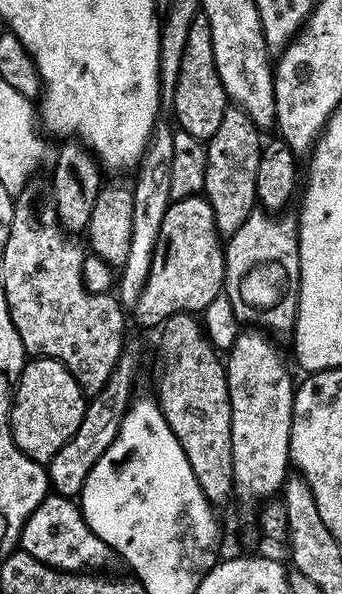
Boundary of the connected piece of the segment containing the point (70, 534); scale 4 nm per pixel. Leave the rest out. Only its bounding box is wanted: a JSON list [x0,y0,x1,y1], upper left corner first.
[18,493,114,573]

